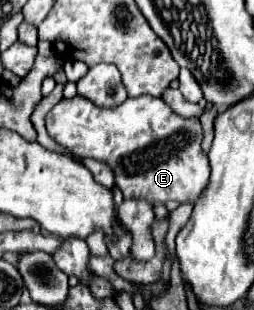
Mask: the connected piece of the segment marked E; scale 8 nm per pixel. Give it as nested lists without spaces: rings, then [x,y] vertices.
[[[80,96],[72,100],[62,98],[48,112],[46,128],[50,138],[72,154],[108,162],[124,198],[144,198],[150,204],[166,204],[168,200],[196,204],[196,198],[200,198],[200,192],[208,184],[210,164],[200,150],[200,122],[176,116],[162,98],[128,98],[124,104],[116,106],[116,110],[96,108],[90,100]]]

